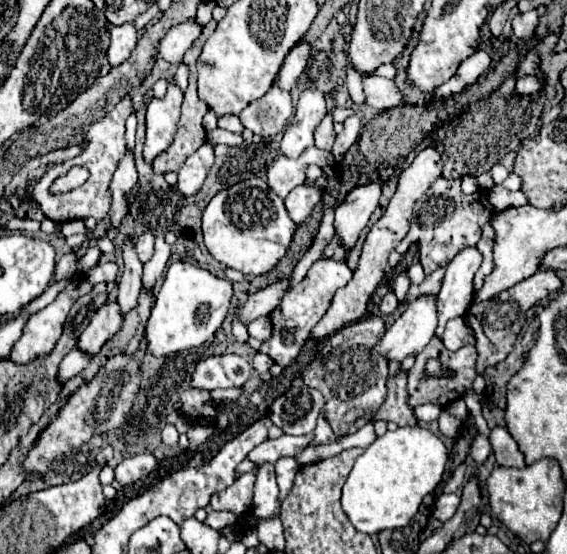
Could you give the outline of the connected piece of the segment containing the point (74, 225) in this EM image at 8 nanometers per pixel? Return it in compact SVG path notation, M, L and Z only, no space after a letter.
M68 221L64 227L62 227L62 233L64 233L64 237L70 237L70 235L74 235L74 233L82 233L82 235L86 235L88 237L88 241L90 241L90 245L92 247L96 247L96 239L94 239L94 235L92 235L92 231L90 229L86 229L86 225L84 225L84 221Z

